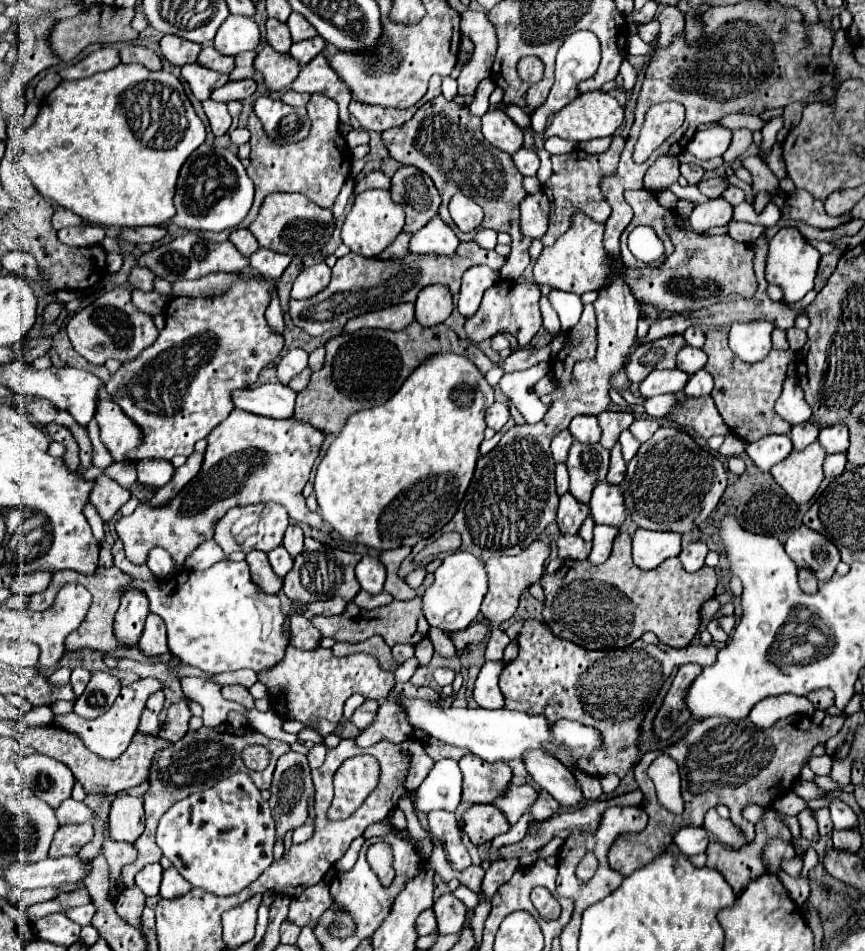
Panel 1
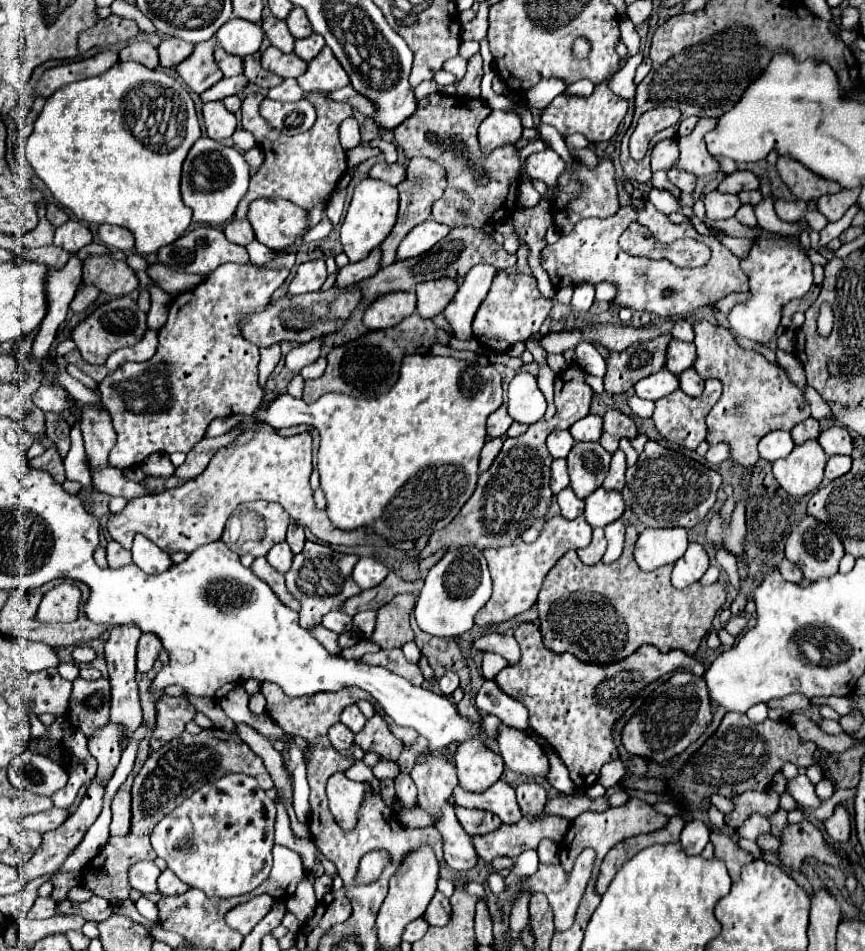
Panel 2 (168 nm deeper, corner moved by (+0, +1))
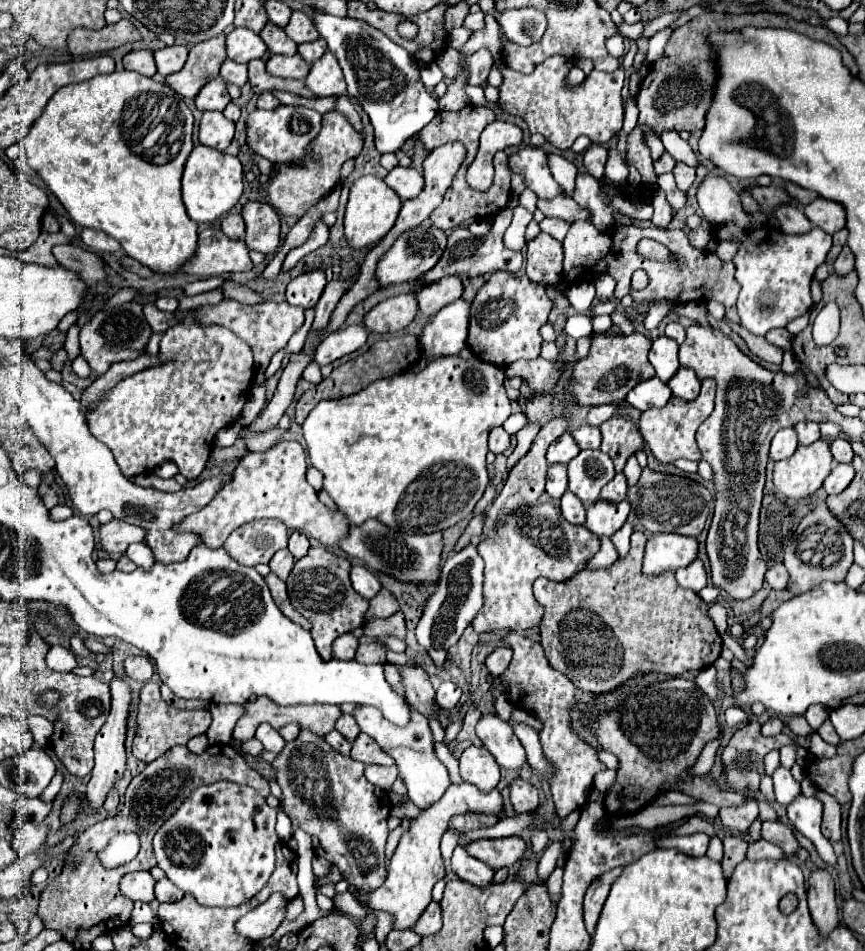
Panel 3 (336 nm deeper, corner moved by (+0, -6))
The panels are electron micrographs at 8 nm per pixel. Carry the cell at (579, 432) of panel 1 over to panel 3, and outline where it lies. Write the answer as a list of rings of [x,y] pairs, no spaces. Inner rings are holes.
[[[582,426],[572,436],[574,436],[574,440],[578,442],[578,446],[582,450],[586,450],[586,448],[592,448],[592,450],[600,448],[602,436],[600,436],[600,428],[596,428],[596,426]]]

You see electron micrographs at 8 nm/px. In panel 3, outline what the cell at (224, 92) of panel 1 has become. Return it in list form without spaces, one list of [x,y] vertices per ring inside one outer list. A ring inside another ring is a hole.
[[[214,78],[210,80],[210,84],[204,84],[202,90],[198,92],[198,96],[194,98],[194,104],[198,110],[206,112],[206,110],[224,110],[230,102],[228,90],[226,90],[226,82],[222,78]]]

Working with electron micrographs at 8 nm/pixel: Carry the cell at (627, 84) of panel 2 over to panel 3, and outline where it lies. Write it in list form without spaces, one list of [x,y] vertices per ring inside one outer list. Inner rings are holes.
[[[631,96],[627,99],[627,104],[625,108],[624,123],[622,129],[628,135],[637,125],[639,117],[639,110],[637,107],[636,100]]]

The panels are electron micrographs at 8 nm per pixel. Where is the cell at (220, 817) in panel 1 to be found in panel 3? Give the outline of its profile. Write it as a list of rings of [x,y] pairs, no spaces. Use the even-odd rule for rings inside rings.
[[[216,782],[216,784],[210,784],[210,786],[202,786],[198,790],[194,790],[184,802],[182,806],[160,826],[160,830],[156,832],[154,836],[154,854],[156,854],[156,860],[158,860],[158,866],[166,872],[166,876],[184,892],[192,894],[196,898],[198,904],[202,906],[240,906],[244,902],[248,902],[256,892],[262,890],[262,886],[268,882],[272,870],[274,870],[274,848],[276,844],[280,842],[278,840],[278,834],[276,834],[276,810],[270,808],[266,804],[266,800],[254,792],[254,788],[250,786],[238,786],[234,782]]]

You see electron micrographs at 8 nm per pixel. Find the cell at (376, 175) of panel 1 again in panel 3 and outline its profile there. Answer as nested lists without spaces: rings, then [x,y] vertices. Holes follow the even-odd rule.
[[[396,166],[394,170],[390,170],[390,174],[384,178],[384,182],[402,198],[402,200],[410,200],[416,198],[422,188],[424,188],[424,180],[422,180],[422,172],[414,170],[414,168],[402,168]]]

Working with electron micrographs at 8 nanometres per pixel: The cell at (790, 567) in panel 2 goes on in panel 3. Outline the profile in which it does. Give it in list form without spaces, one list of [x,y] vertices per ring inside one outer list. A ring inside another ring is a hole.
[[[778,562],[772,568],[768,568],[766,582],[770,584],[772,590],[786,590],[786,586],[788,586],[788,570],[786,570],[786,566],[782,562]]]

